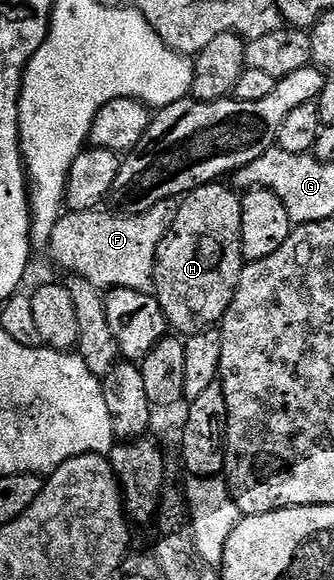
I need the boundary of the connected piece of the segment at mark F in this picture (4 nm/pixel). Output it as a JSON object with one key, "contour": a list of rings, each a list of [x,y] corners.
{"contour":[[[172,199],[156,202],[152,210],[135,216],[119,214],[114,210],[67,211],[54,223],[48,255],[63,268],[63,273],[92,282],[92,286],[97,288],[150,292],[153,289],[153,264],[156,262],[157,247],[168,234],[178,207],[179,201]]]}

